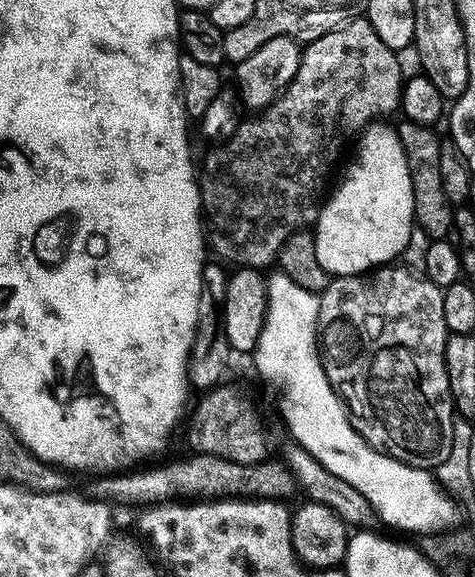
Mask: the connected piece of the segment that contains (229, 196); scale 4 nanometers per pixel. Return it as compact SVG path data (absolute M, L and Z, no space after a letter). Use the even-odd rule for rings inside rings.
M357 17L349 19L340 26L325 30L323 33L317 34L311 40L309 47L305 46L300 52L300 64L298 65L298 73L294 73L294 77L290 81L290 85L281 91L272 103L263 108L253 119L245 118L239 124L239 127L231 136L223 141L217 142L216 147L204 159L204 168L201 166L198 171L198 182L200 184L200 201L202 204L203 214L206 216L207 226L210 228L210 247L217 251L221 260L227 261L236 267L255 267L257 269L265 269L277 262L282 245L286 241L286 237L290 237L296 231L302 231L311 228L316 222L316 218L320 215L322 206L322 196L325 194L324 182L328 179L328 174L332 171L332 166L336 163L336 158L340 155L340 150L359 136L360 132L368 126L369 123L377 120L379 117L388 117L388 114L394 112L400 106L400 88L402 86L402 74L400 75L400 59L401 56L397 52L390 50L386 45L386 41L382 41L382 37L378 37L378 33L374 33L374 25L368 23L367 18Z

